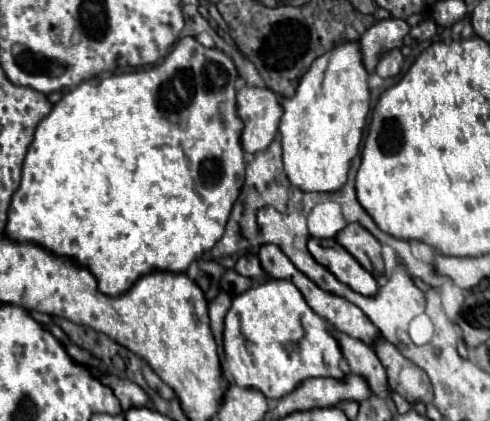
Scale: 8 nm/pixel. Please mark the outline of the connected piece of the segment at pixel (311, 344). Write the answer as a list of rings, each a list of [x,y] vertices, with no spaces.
[[[265,279],[259,285],[253,285],[245,293],[237,295],[231,303],[231,309],[225,315],[225,329],[223,329],[223,341],[225,341],[225,361],[223,369],[227,369],[235,383],[239,387],[257,389],[267,399],[281,399],[287,393],[291,393],[301,381],[309,377],[333,377],[333,379],[345,379],[345,373],[341,369],[343,353],[329,331],[329,325],[323,317],[317,317],[313,309],[309,309],[307,301],[301,297],[301,291],[291,281],[281,279]]]

